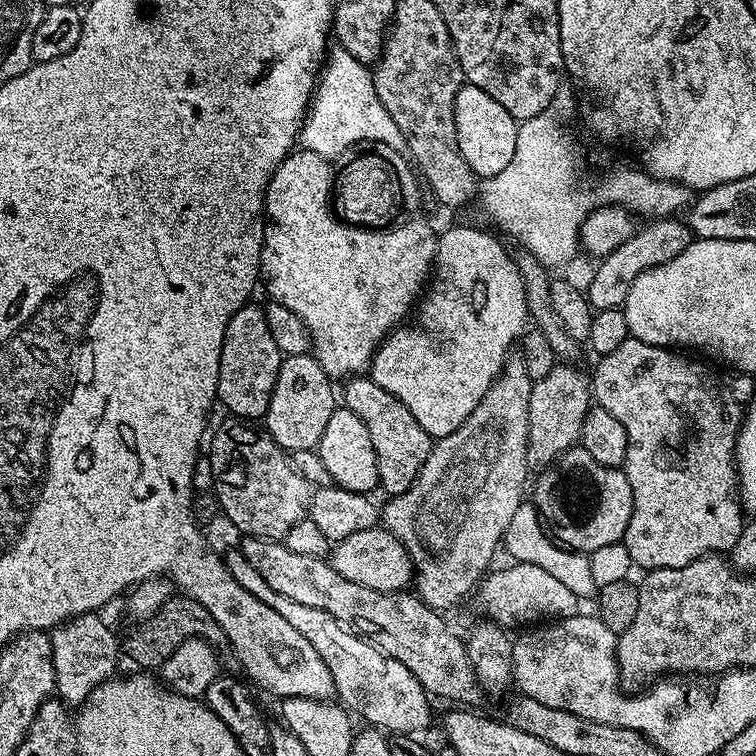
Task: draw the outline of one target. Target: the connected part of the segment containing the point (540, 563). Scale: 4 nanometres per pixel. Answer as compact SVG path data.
M525 502L518 506L518 511L514 513L510 526L506 526L502 548L503 551L506 550L512 555L513 561L521 564L533 564L542 570L546 570L546 574L562 581L575 596L587 598L587 596L595 597L597 595L598 587L591 573L589 557L573 552L557 543L546 531L540 513L536 511L535 503Z

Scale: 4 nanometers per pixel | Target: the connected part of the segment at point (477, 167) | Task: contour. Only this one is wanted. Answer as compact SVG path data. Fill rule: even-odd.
M464 83L454 98L454 126L458 134L458 150L478 178L487 178L506 170L510 158L514 158L514 146L518 146L520 124L501 104L494 102L486 90Z

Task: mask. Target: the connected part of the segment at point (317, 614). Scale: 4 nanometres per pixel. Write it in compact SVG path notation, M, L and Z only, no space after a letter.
M236 550L226 556L226 565L234 582L238 582L242 590L254 594L258 602L266 602L270 610L278 610L278 614L282 614L282 618L286 618L286 622L290 622L290 626L294 626L294 630L298 630L298 634L302 634L302 638L306 638L306 642L314 646L334 678L339 703L349 713L357 717L360 715L365 720L365 725L388 734L420 734L433 723L432 708L428 705L430 694L422 686L422 682L418 682L418 678L414 678L414 674L410 674L406 666L402 666L402 662L390 658L376 645L369 644L363 636L346 630L345 625L326 614L326 610L302 606L302 602L282 598L278 590L270 590L270 586L266 586L266 578L262 578L262 574L258 574L258 570L250 566L243 551Z

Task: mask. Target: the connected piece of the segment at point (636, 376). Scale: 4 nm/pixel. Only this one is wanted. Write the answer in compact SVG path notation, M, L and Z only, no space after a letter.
M629 338L626 342L622 342L622 346L618 346L618 350L610 350L610 354L599 357L595 361L597 363L596 373L591 373L590 376L591 395L594 397L595 403L601 408L610 410L610 414L614 414L614 418L618 418L618 422L622 422L623 428L626 429L628 445L626 446L626 458L622 465L622 471L630 482L632 513L622 543L629 551L633 565L637 569L639 567L644 568L643 570L681 568L690 562L701 560L703 556L731 553L734 542L738 542L746 523L742 505L736 497L738 481L733 464L736 454L736 435L740 432L740 423L744 421L746 405L754 396L754 392L752 392L753 377L748 374L732 374L732 377L715 376L706 365L699 364L696 360L687 360L684 356L687 355L671 348L659 348L656 344L647 344L641 340Z

